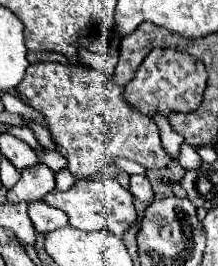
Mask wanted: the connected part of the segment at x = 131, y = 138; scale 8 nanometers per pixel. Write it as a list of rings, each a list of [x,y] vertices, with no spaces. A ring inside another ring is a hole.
[[[39,62],[29,66],[29,74],[17,90],[23,100],[47,118],[47,128],[57,140],[59,152],[67,158],[69,170],[77,180],[101,172],[119,156],[133,160],[147,170],[161,170],[171,162],[161,146],[155,122],[137,110],[131,110],[131,106],[123,100],[123,88],[117,86],[109,74],[81,64]]]

